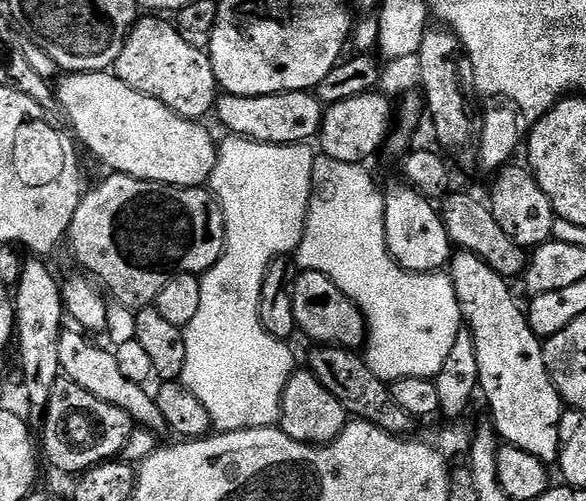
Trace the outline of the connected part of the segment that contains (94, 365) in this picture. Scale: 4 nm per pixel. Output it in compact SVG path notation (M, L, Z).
M64 330L63 336L59 338L59 370L68 379L72 379L81 389L93 393L101 401L109 405L117 405L131 418L132 424L140 428L163 433L167 431L165 417L161 417L161 409L157 409L152 392L141 383L129 381L121 373L121 365L115 360L114 354L95 343L90 343L88 336L82 330Z

